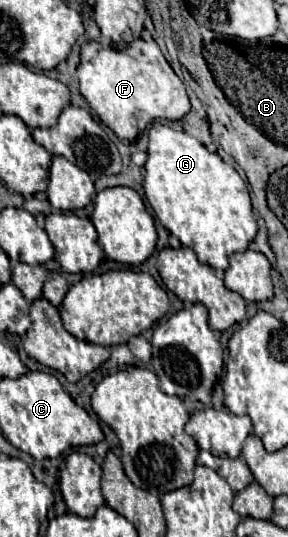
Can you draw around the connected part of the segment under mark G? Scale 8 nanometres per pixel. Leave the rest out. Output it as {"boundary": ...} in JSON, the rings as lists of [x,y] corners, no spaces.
{"boundary":[[[161,122],[149,130],[149,150],[145,164],[145,198],[155,216],[185,248],[193,248],[199,262],[225,270],[229,256],[245,252],[257,234],[257,220],[251,210],[249,188],[231,164],[209,152],[199,140],[177,132]]]}

